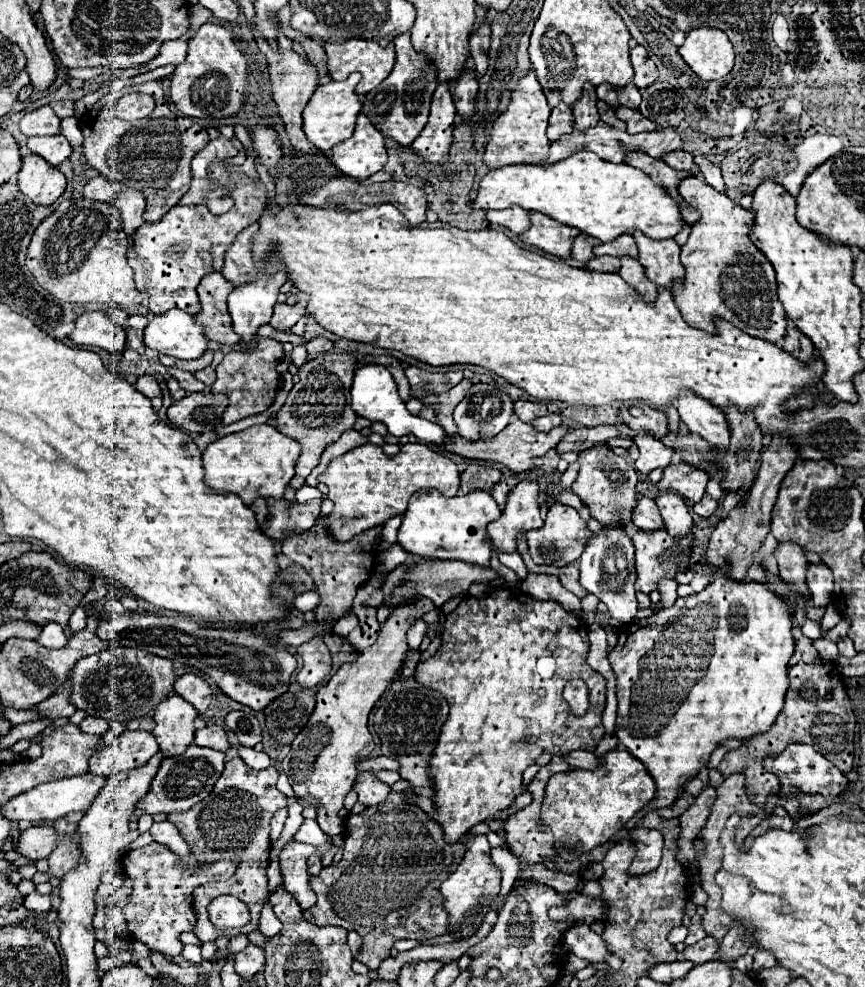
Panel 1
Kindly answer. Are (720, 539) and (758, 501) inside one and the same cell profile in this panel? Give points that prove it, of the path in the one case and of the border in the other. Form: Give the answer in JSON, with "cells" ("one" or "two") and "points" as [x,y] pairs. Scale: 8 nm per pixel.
{"cells":"one","points":[[738,519]]}

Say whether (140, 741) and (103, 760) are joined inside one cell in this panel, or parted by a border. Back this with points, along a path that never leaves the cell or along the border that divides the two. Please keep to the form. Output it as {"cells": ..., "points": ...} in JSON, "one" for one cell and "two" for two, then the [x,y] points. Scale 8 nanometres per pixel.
{"cells":"one","points":[[106,760]]}

